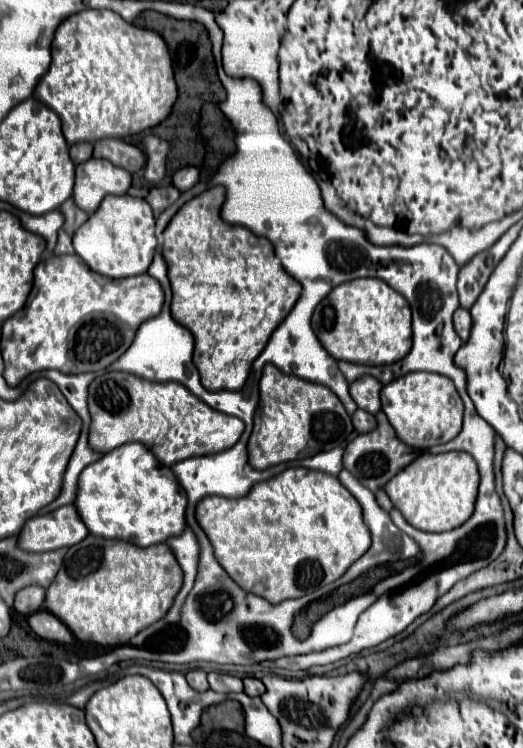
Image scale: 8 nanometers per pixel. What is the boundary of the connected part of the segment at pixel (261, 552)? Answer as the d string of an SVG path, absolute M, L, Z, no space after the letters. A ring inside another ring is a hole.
M303 467L287 469L277 477L257 483L245 497L205 497L197 505L197 521L213 543L217 561L245 591L269 603L303 597L307 589L329 585L339 579L371 547L371 533L363 521L359 501L341 485L335 475Z

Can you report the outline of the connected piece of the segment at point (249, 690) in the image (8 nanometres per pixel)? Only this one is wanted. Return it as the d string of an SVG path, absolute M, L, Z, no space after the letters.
M245 677L243 683L245 683L245 693L249 697L257 697L257 695L265 693L265 685L259 679L255 679L255 677Z

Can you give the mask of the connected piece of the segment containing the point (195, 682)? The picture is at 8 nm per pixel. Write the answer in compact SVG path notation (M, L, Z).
M197 669L197 671L187 671L187 683L197 689L197 691L207 691L209 689L209 683L207 683L207 673Z

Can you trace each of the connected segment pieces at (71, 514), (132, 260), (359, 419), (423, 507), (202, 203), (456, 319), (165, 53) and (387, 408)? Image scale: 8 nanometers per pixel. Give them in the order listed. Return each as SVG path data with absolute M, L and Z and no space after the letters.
M65 505L51 515L39 515L25 523L21 547L27 551L55 551L81 543L89 531L79 517L75 505Z
M109 195L101 201L99 209L89 215L89 219L73 235L75 253L95 271L111 279L133 277L147 273L155 247L155 217L145 199L131 195Z
M357 409L353 413L353 427L357 429L357 433L369 433L369 431L373 431L377 427L377 421L375 421L375 417L371 413L367 413L363 409Z
M449 451L441 455L425 453L417 457L405 471L397 473L389 481L389 497L393 505L403 513L403 517L417 529L441 533L461 527L475 509L479 489L477 463L469 453Z
M217 185L207 189L187 201L163 233L163 255L169 263L169 281L173 289L171 315L195 335L193 363L197 365L201 383L207 391L237 391L245 385L253 361L261 355L271 333L289 315L301 295L301 283L283 269L269 239L259 239L249 229L225 223L221 219L223 201L225 187Z
M459 307L459 309L455 311L455 315L453 315L453 323L455 323L457 335L459 335L463 341L467 341L467 339L469 339L469 333L471 333L471 323L473 323L469 311L463 309L463 307Z
M85 9L65 19L51 53L51 67L35 97L61 117L69 145L135 135L159 125L173 111L177 81L167 43L159 33L135 27L109 9Z
M407 373L403 377L393 379L381 391L383 411L397 431L397 437L411 447L433 447L439 443L447 443L461 431L463 421L463 401L459 397L453 381L439 373Z

